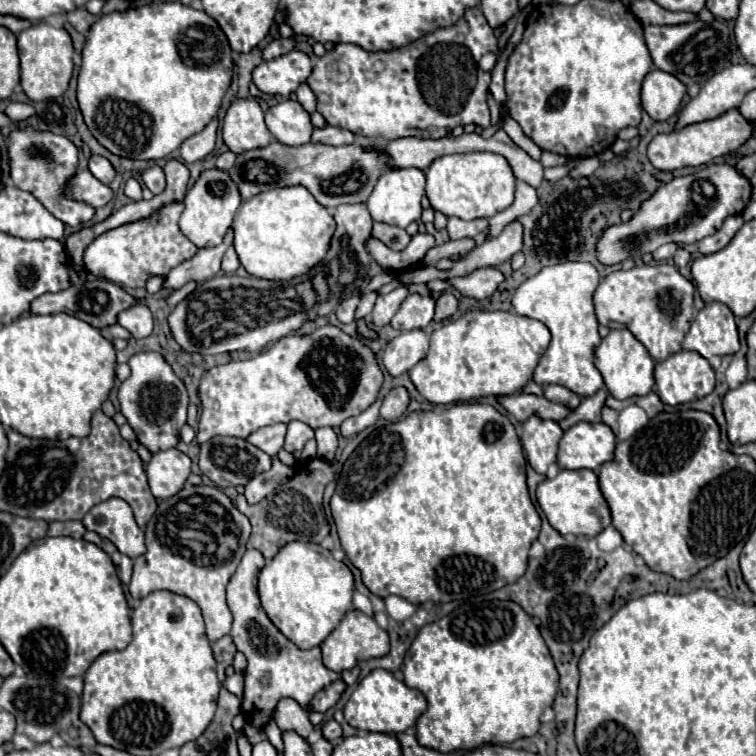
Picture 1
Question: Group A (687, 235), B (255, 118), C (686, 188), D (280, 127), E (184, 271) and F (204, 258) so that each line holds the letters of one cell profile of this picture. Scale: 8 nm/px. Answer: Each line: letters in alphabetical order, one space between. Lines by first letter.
A C
B
D
E F

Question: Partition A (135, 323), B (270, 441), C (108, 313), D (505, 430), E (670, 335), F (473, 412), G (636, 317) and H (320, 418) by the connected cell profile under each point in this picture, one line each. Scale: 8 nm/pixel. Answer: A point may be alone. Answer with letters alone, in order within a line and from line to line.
A
B
C
D F
E G
H

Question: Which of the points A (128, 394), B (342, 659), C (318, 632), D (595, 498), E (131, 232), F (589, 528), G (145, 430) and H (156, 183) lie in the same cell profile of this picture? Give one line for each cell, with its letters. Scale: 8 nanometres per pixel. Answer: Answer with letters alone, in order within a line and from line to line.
A G
B
C
D F
E
H

